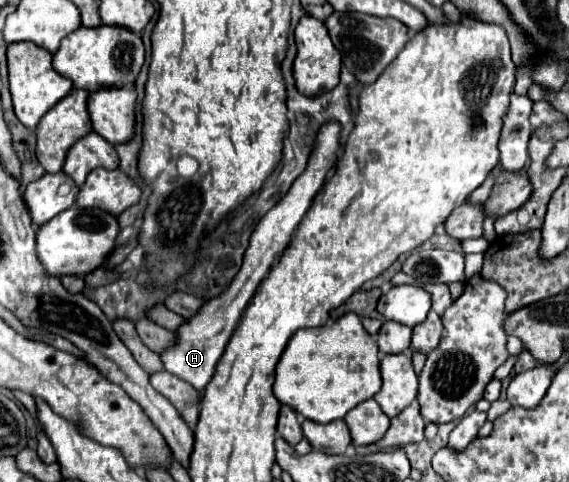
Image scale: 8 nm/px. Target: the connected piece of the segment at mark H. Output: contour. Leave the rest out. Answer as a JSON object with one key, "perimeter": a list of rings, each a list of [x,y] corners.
{"perimeter":[[[329,120],[327,124],[321,126],[313,150],[309,154],[309,162],[305,172],[293,182],[293,186],[289,188],[289,192],[259,220],[249,248],[245,252],[243,258],[243,266],[237,272],[235,280],[229,284],[229,288],[219,294],[217,298],[211,298],[203,304],[203,308],[199,310],[199,316],[195,314],[193,318],[189,318],[179,330],[177,330],[177,342],[175,348],[169,348],[161,354],[161,360],[165,364],[165,370],[179,376],[181,380],[189,382],[191,386],[195,386],[197,390],[203,390],[205,384],[211,380],[213,372],[215,372],[215,364],[219,362],[239,318],[241,312],[245,310],[245,306],[249,304],[251,296],[255,294],[259,282],[265,278],[265,274],[269,272],[269,268],[273,266],[275,258],[287,248],[297,224],[301,222],[303,214],[307,212],[307,208],[311,206],[313,196],[319,192],[319,188],[325,182],[327,172],[331,170],[331,166],[337,160],[337,150],[339,150],[339,134],[341,134],[341,124],[337,120]]]}

